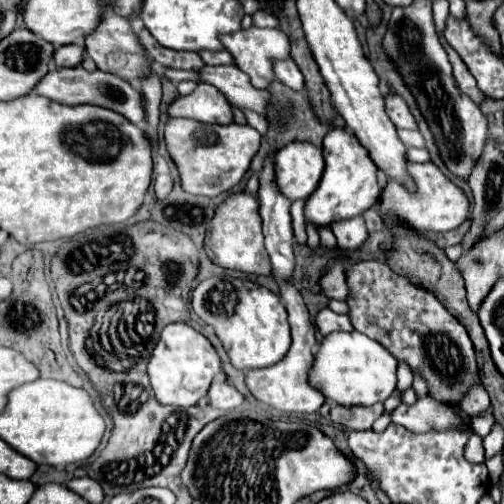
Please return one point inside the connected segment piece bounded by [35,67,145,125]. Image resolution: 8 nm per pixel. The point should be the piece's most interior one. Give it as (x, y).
(74, 86)

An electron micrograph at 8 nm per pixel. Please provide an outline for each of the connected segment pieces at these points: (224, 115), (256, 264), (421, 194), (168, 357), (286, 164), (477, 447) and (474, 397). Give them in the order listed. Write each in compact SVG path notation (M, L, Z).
M199 83L191 95L177 97L169 107L171 117L189 117L203 123L233 123L233 107L217 87Z
M231 195L227 197L215 211L215 217L211 219L207 237L205 237L205 249L213 255L213 261L219 267L225 269L237 269L243 273L257 273L257 275L269 275L271 263L269 255L263 245L263 233L261 233L261 215L259 215L259 203L247 195Z
M409 163L409 173L413 173L417 191L409 195L399 183L387 183L381 193L381 211L401 215L401 219L405 219L405 223L417 231L451 231L471 217L471 201L467 199L465 191L443 175L435 163Z
M171 323L163 329L147 363L147 375L157 401L163 405L189 407L207 395L211 379L221 371L221 361L209 339L187 323Z
M293 141L275 153L273 165L281 195L293 203L307 199L307 195L313 193L321 179L325 161L321 149L313 143Z
M475 433L469 437L465 445L465 459L469 463L483 463L485 461L485 451L483 451L483 441Z
M473 387L473 391L469 391L469 395L465 395L465 399L459 403L459 409L467 415L479 415L489 407L489 395L483 391L483 387Z

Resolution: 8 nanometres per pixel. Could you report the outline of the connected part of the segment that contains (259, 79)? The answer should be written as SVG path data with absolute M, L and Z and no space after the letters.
M249 27L249 29L241 29L233 35L221 35L221 41L225 43L225 49L235 57L235 65L245 71L251 77L253 87L265 89L275 81L275 73L273 73L273 63L277 59L289 59L291 55L291 41L289 35L279 31L279 29L261 29L261 27Z

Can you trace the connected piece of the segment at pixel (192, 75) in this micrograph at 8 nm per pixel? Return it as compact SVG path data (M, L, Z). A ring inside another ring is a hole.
M164 67L164 76L175 84L185 80L192 80L197 83L199 82L198 75L193 71L177 70Z

